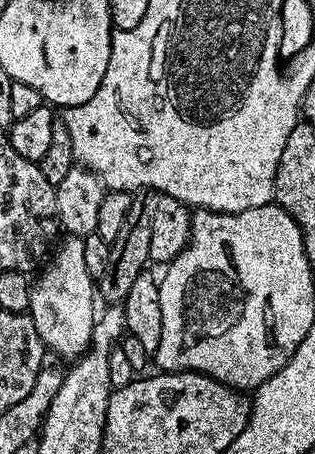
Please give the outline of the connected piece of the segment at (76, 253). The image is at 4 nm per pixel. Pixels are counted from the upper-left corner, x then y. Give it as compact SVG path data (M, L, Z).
M63 237L53 251L53 258L54 262L45 263L46 271L44 266L37 275L39 278L33 279L28 313L36 324L36 332L40 332L42 345L51 355L59 354L62 358L77 360L86 353L86 347L90 344L96 317L96 290L88 267L84 264L84 238Z

